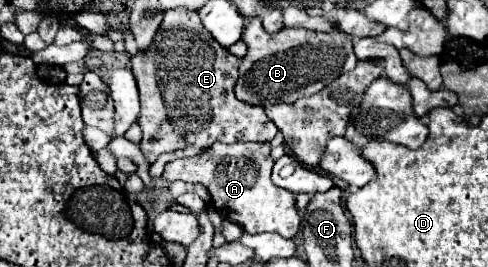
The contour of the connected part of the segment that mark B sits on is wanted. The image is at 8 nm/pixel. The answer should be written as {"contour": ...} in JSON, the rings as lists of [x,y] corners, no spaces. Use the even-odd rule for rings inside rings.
{"contour":[[[249,20],[243,28],[241,42],[247,44],[247,54],[239,64],[239,78],[235,84],[235,96],[251,106],[287,102],[293,104],[303,96],[313,96],[321,92],[327,84],[335,80],[335,74],[349,72],[355,68],[357,58],[353,54],[353,36],[343,36],[341,32],[311,32],[303,28],[283,28],[275,34],[267,34],[261,20]]]}

